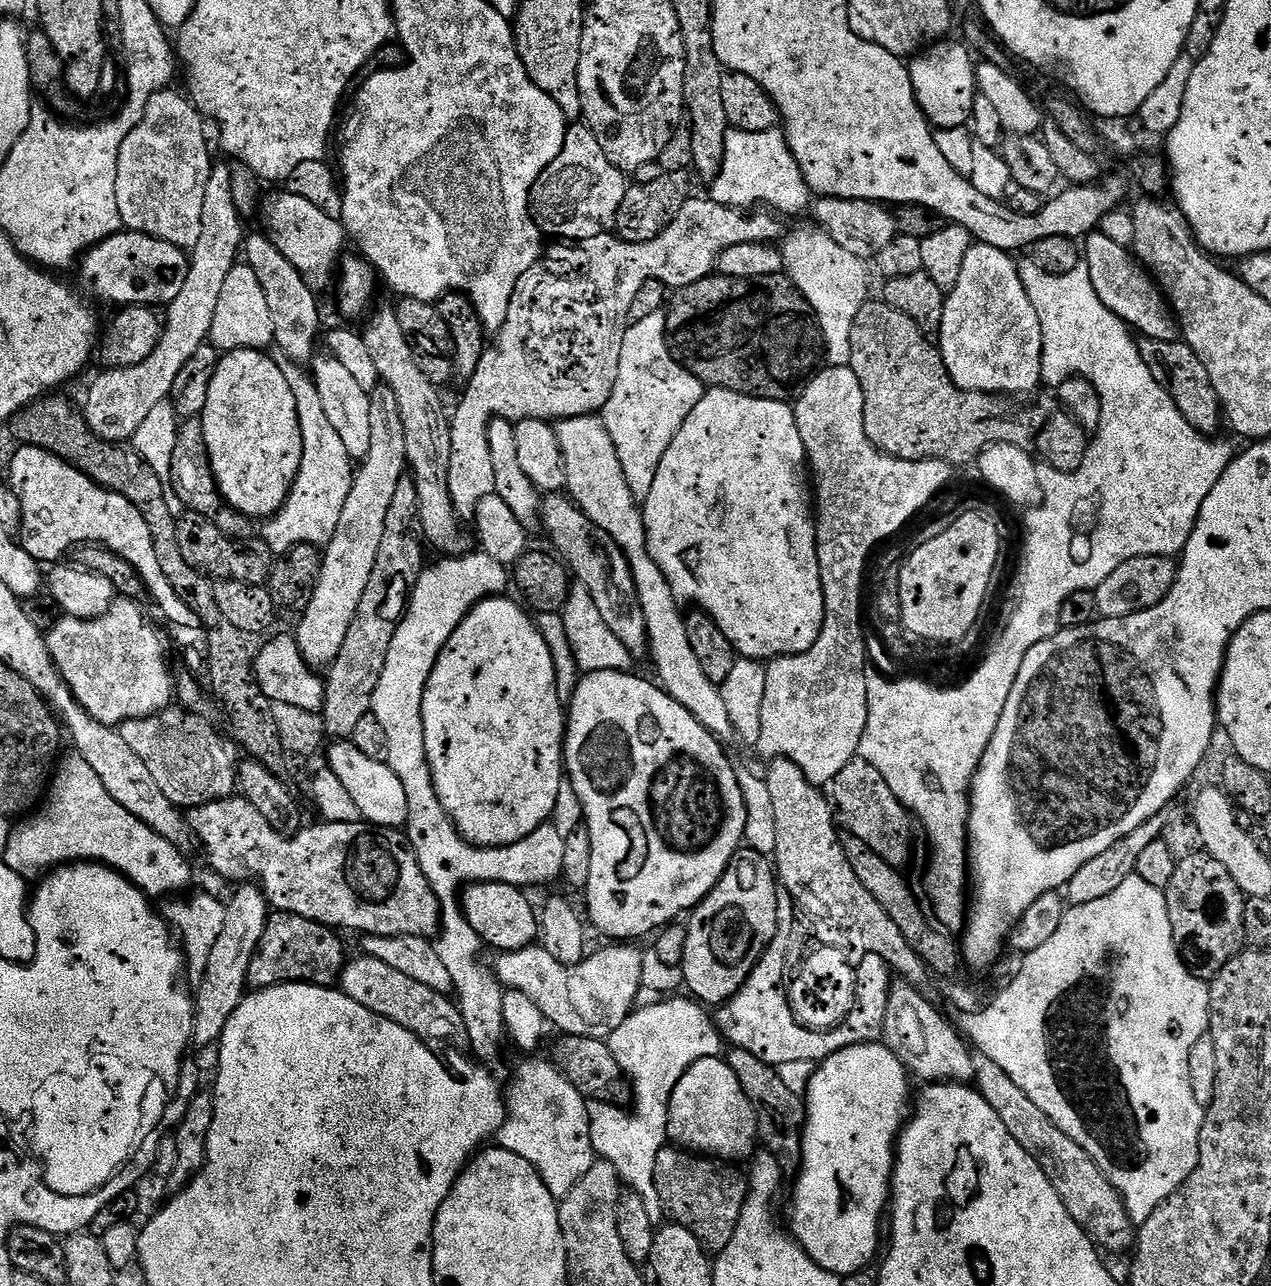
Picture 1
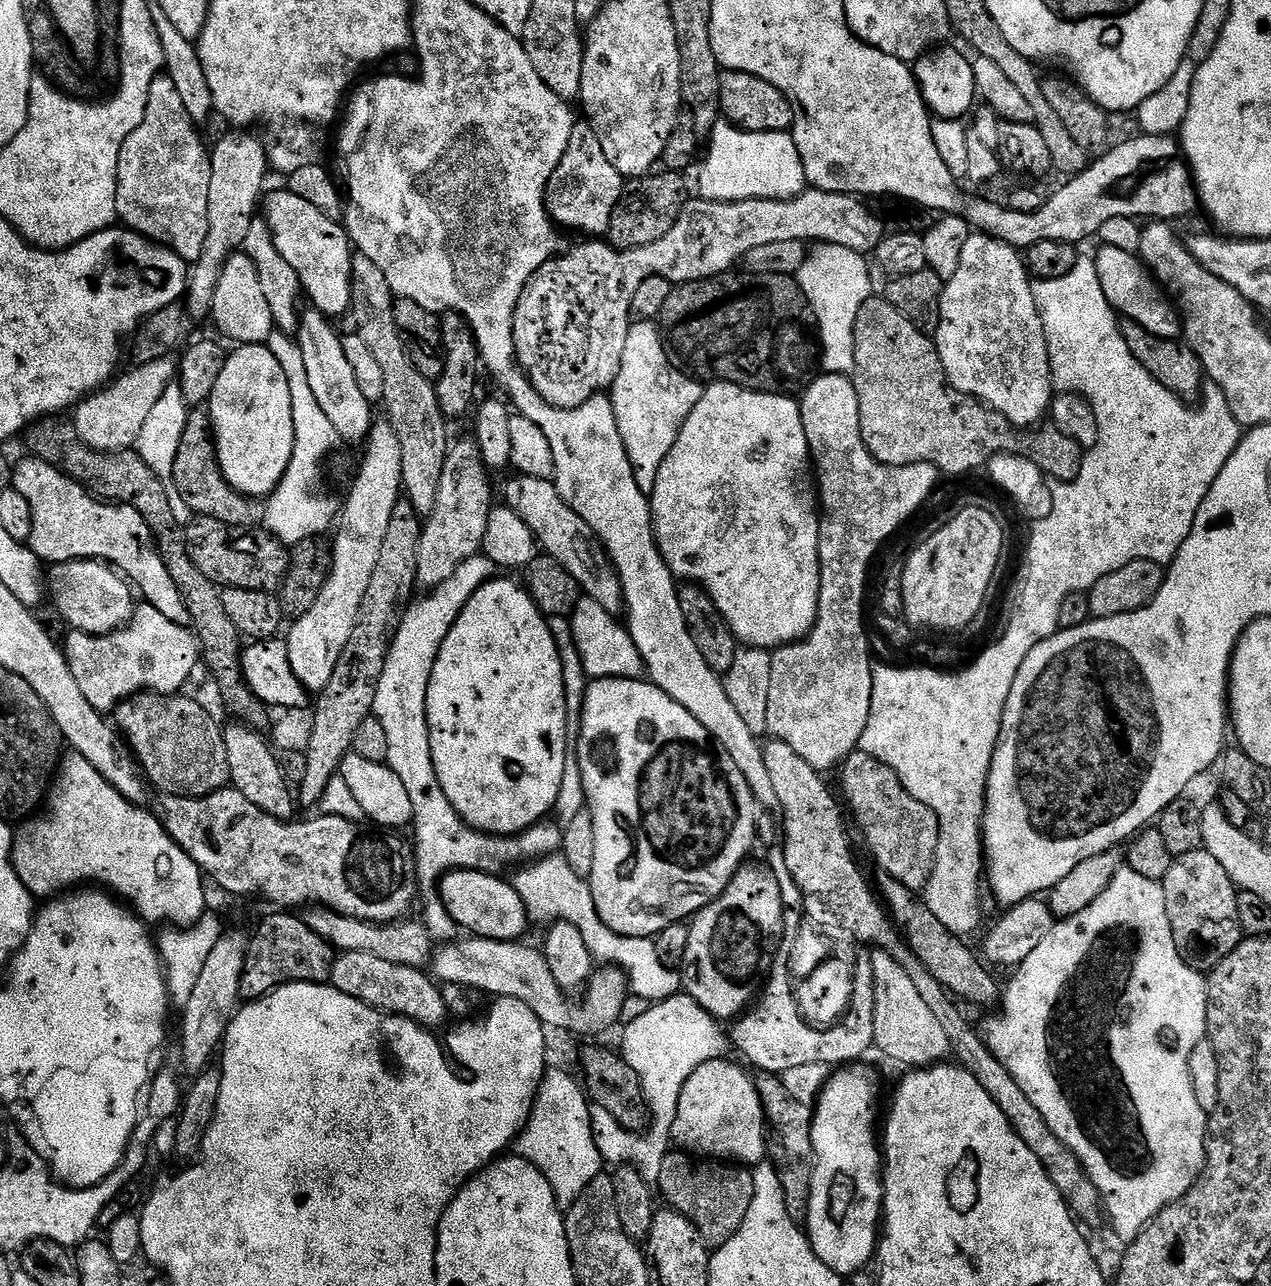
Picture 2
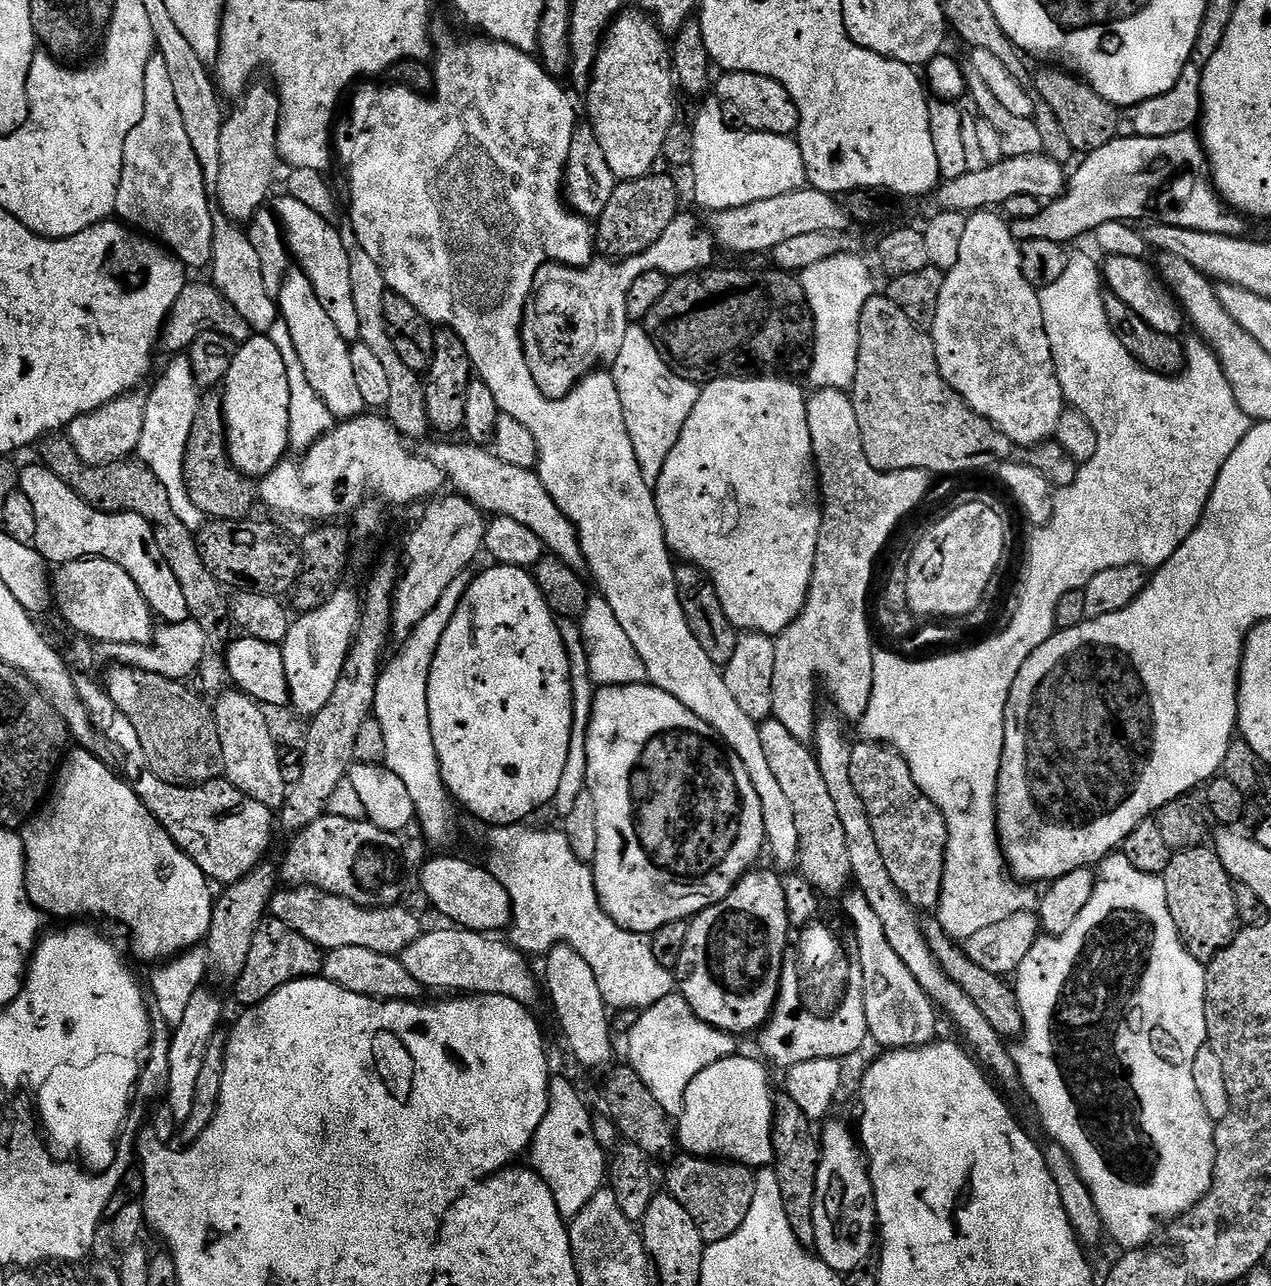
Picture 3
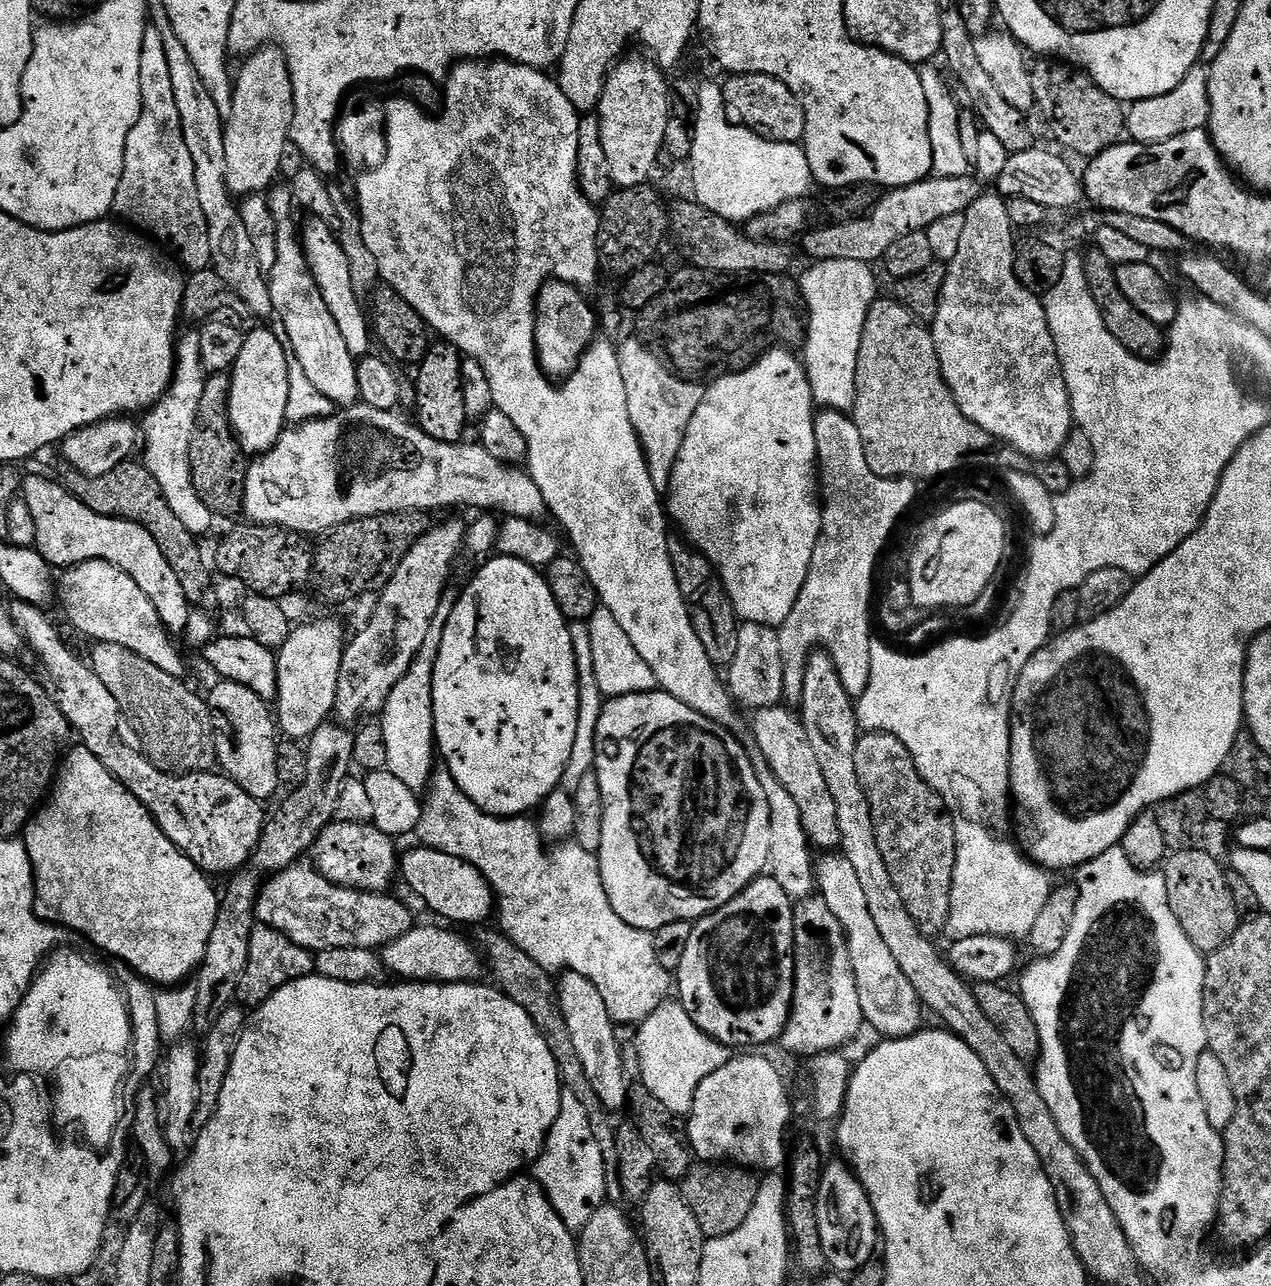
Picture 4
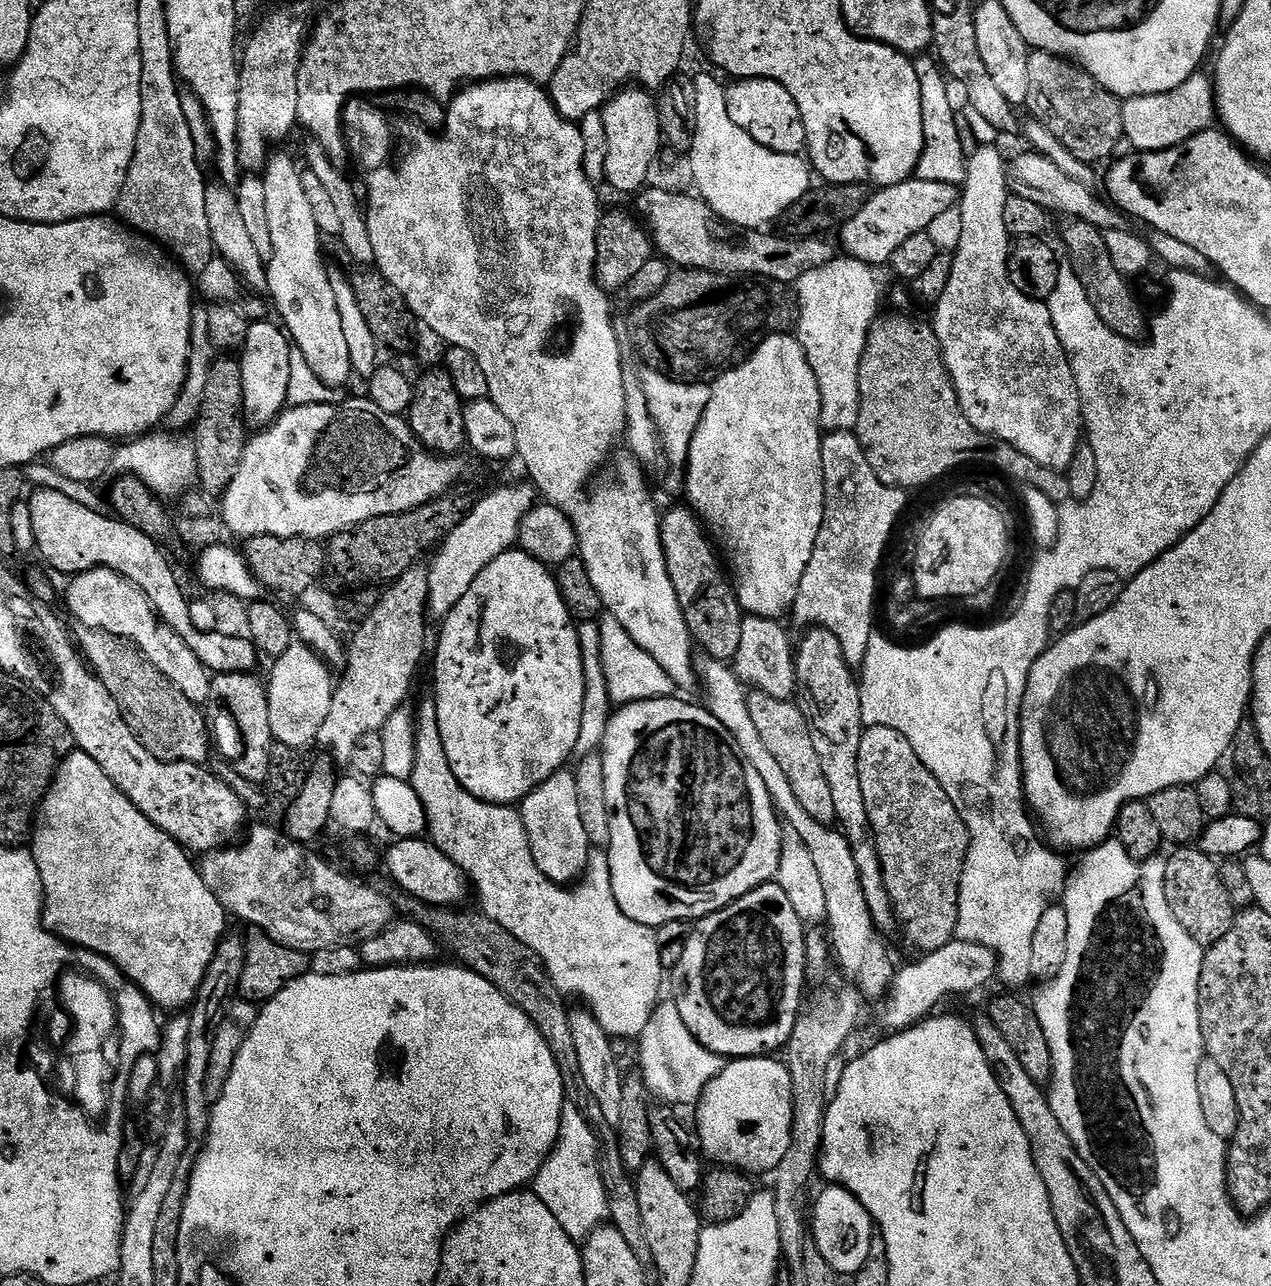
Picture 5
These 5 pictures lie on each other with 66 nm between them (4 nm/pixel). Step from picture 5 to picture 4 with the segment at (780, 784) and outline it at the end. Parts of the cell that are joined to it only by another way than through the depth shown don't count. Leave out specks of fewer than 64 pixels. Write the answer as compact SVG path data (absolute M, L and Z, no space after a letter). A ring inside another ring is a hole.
M824 854L815 861L816 883L819 895L824 897L826 906L830 906L834 918L840 920L848 948L850 966L854 972L854 982L858 986L858 1002L862 1002L862 1014L865 1023L871 1026L883 1039L900 1040L921 1031L923 1005L920 1003L910 978L902 974L894 954L886 947L874 917L870 915L866 903L866 894L856 872L846 862L843 854Z

